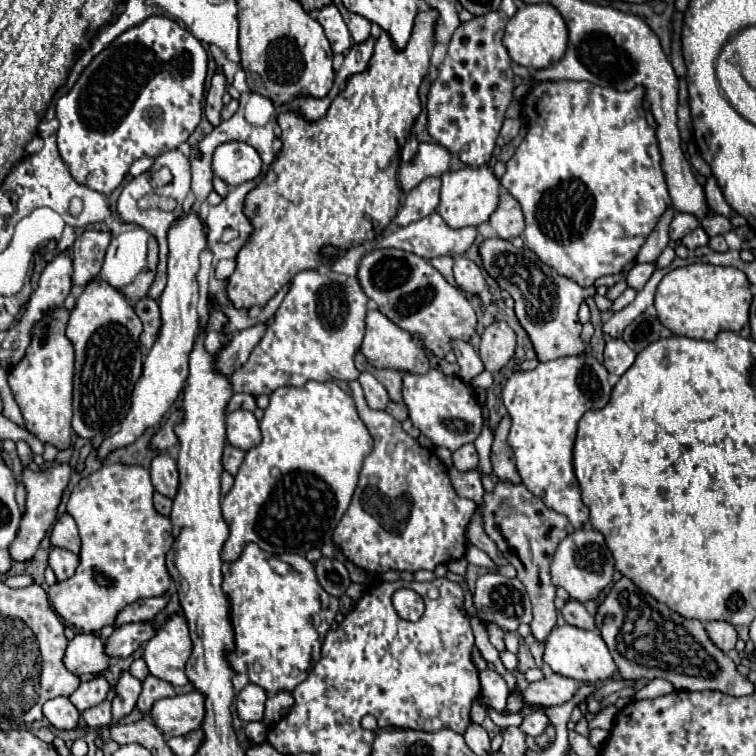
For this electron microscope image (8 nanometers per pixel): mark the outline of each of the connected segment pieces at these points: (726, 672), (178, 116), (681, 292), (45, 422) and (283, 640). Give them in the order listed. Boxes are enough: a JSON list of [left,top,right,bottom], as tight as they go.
[[596,578,754,696],[56,16,206,194],[654,264,752,340],[8,306,74,450],[222,542,338,696]]

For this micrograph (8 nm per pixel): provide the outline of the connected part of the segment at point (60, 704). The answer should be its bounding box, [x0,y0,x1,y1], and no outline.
[42,696,80,730]

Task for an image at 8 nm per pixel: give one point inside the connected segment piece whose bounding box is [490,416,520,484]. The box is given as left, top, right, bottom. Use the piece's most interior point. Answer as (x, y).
(503, 464)

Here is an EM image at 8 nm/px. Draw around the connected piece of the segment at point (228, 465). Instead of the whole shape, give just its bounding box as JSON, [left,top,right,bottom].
[222,444,244,476]

